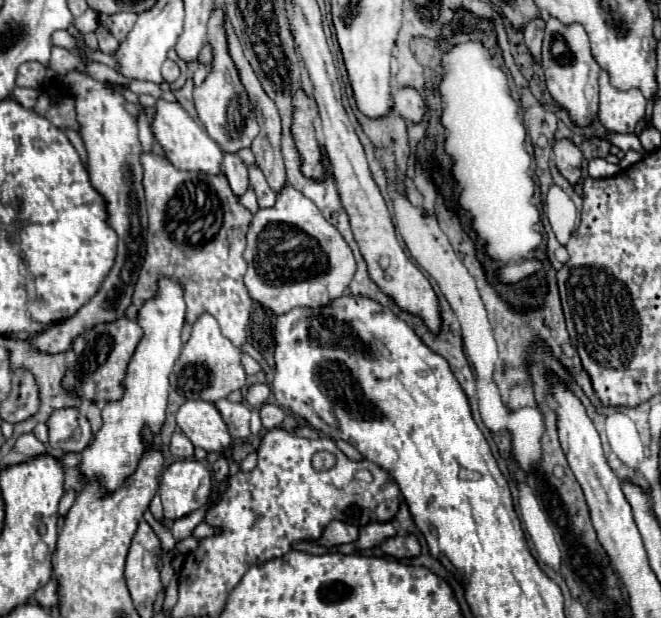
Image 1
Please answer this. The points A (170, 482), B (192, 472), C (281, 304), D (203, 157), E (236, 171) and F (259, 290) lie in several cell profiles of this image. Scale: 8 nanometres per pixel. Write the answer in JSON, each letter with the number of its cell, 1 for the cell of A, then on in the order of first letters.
{"A":1,"B":1,"C":2,"D":3,"E":4,"F":2}

